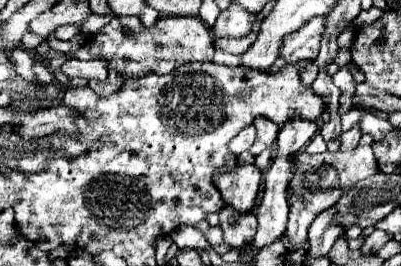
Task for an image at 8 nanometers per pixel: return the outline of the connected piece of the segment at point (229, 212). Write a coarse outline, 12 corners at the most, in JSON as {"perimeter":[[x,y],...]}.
{"perimeter":[[230,206],[220,210],[224,242],[240,248],[256,234],[256,216]]}

